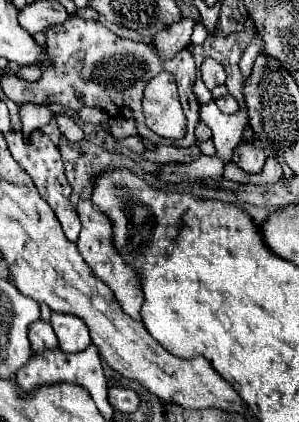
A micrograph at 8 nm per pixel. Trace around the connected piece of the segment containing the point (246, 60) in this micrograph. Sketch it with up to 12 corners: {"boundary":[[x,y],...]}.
{"boundary":[[258,39],[244,49],[238,67],[242,83],[248,81],[250,69],[260,55]]}

